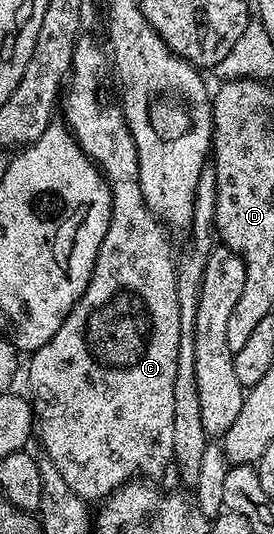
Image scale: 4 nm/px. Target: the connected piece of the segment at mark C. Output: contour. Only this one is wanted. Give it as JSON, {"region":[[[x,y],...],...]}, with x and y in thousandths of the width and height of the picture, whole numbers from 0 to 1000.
{"region":[[[321,62],[296,64],[288,84],[277,88],[274,114],[263,118],[263,137],[255,142],[255,161],[241,170],[241,191],[226,208],[248,213],[241,221],[245,236],[255,240],[296,275],[336,292],[336,303],[365,315],[394,346],[409,354],[409,419],[394,425],[394,434],[372,459],[365,474],[350,483],[350,504],[336,513],[336,524],[321,530],[318,543],[288,566],[263,575],[259,586],[241,594],[241,601],[197,624],[168,646],[153,646],[135,657],[113,659],[102,680],[102,717],[117,723],[113,745],[124,749],[124,770],[139,779],[139,822],[161,835],[157,850],[226,886],[226,895],[241,899],[241,908],[285,923],[314,938],[376,938],[405,929],[412,919],[438,918],[456,904],[493,899],[496,890],[515,882],[515,891],[580,893],[613,867],[631,865],[628,843],[635,841],[635,706],[650,699],[650,631],[657,629],[657,588],[650,586],[650,541],[642,539],[642,494],[635,470],[628,478],[628,455],[613,449],[617,434],[602,419],[558,403],[555,393],[526,375],[526,363],[511,352],[511,309],[504,305],[504,287],[496,272],[482,262],[482,243],[467,238],[467,227],[449,206],[409,193],[376,193],[365,187],[365,161],[380,155],[380,139],[401,133],[401,110],[380,105],[380,96],[321,67]]]}

